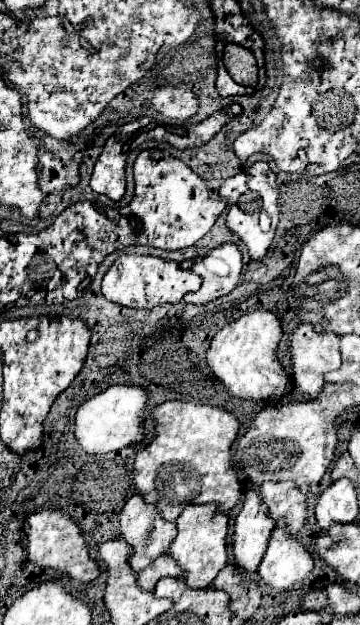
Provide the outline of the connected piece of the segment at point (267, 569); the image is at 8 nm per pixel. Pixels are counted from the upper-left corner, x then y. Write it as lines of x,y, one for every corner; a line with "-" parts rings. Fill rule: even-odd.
278,520
268,550
258,566
258,576
276,590
288,590
314,568
312,554
286,532
286,520

